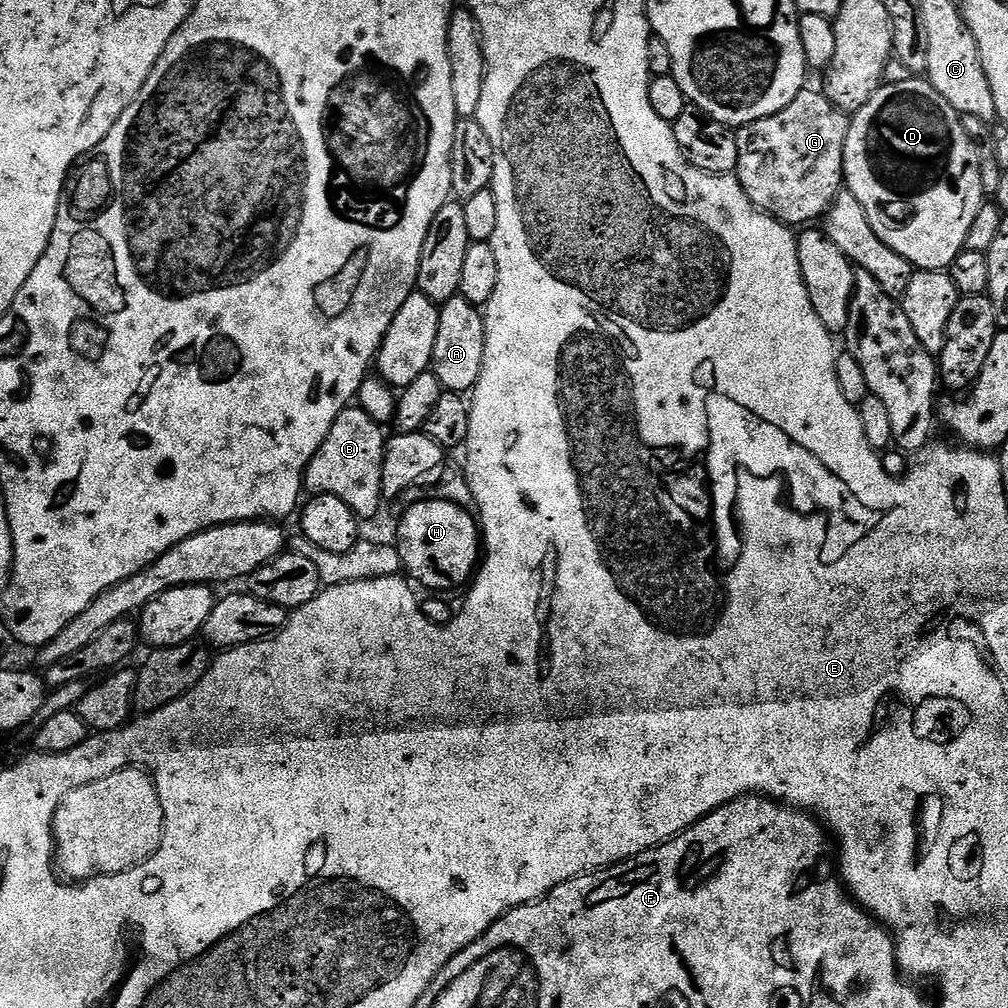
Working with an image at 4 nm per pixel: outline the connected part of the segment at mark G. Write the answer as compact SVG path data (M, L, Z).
M805 86L796 95L794 102L778 110L778 114L770 114L743 125L736 132L738 166L734 175L740 181L742 190L746 190L746 198L750 198L750 202L754 202L758 210L789 226L808 226L811 225L808 224L811 220L819 221L827 217L828 207L836 201L836 195L845 187L844 151L849 119L849 113L835 108L823 91L816 89L815 92L812 86Z

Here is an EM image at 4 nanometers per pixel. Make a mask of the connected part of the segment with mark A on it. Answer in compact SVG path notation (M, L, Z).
M460 295L440 305L438 338L434 341L434 358L430 370L438 382L442 382L445 392L471 393L482 374L485 346L484 314L477 305L466 302L466 298Z

